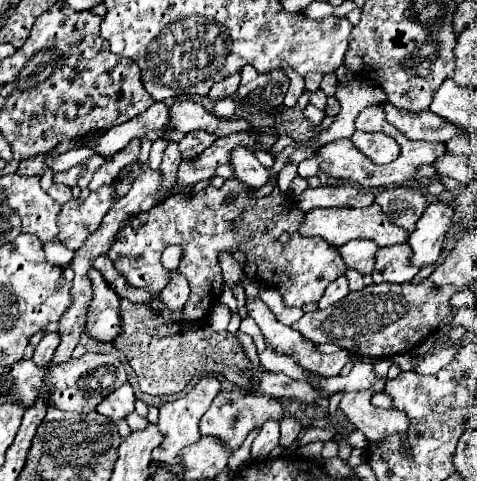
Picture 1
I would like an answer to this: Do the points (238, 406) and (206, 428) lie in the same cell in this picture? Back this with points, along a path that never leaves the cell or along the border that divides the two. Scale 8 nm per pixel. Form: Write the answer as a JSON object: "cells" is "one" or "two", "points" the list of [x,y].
{"cells":"one","points":[[224,419]]}

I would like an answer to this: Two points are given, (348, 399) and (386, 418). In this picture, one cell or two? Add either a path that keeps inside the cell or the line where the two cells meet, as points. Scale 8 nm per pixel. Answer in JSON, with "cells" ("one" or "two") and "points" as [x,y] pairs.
{"cells":"one","points":[[385,419]]}

